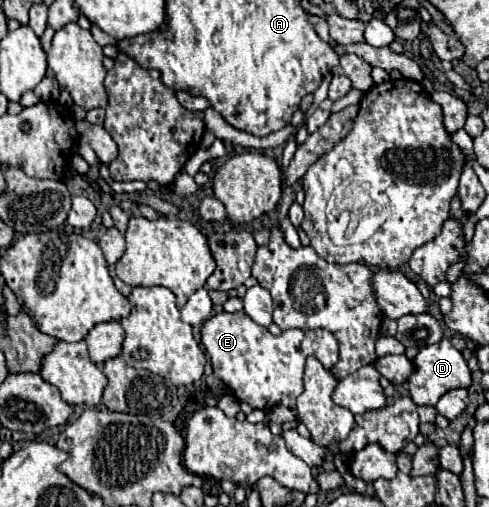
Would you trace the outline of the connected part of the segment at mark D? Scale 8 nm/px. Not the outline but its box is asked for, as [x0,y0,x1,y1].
[409,339,471,405]

